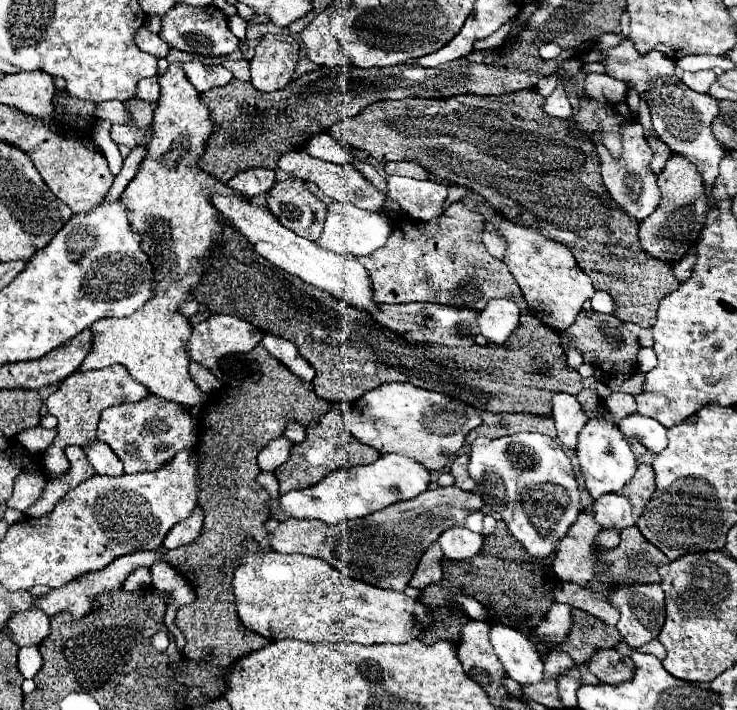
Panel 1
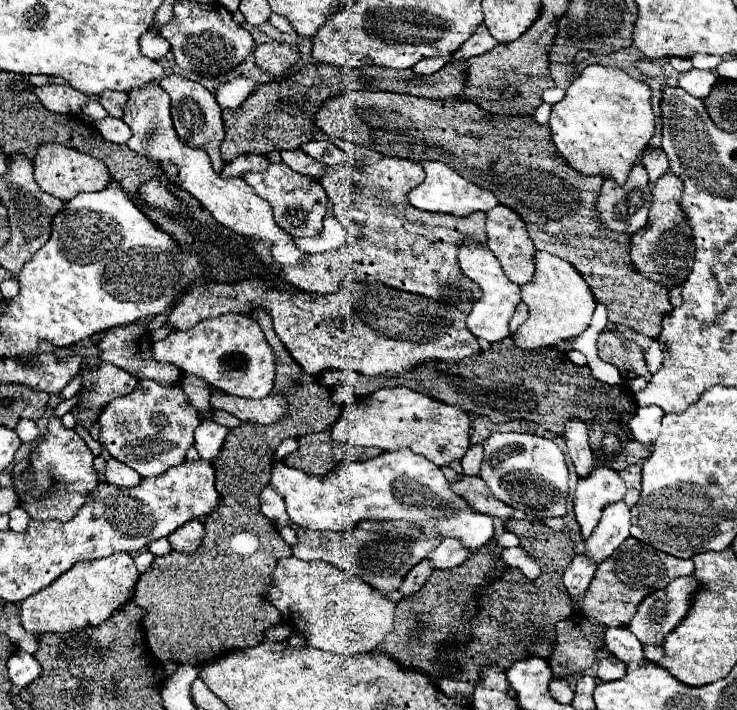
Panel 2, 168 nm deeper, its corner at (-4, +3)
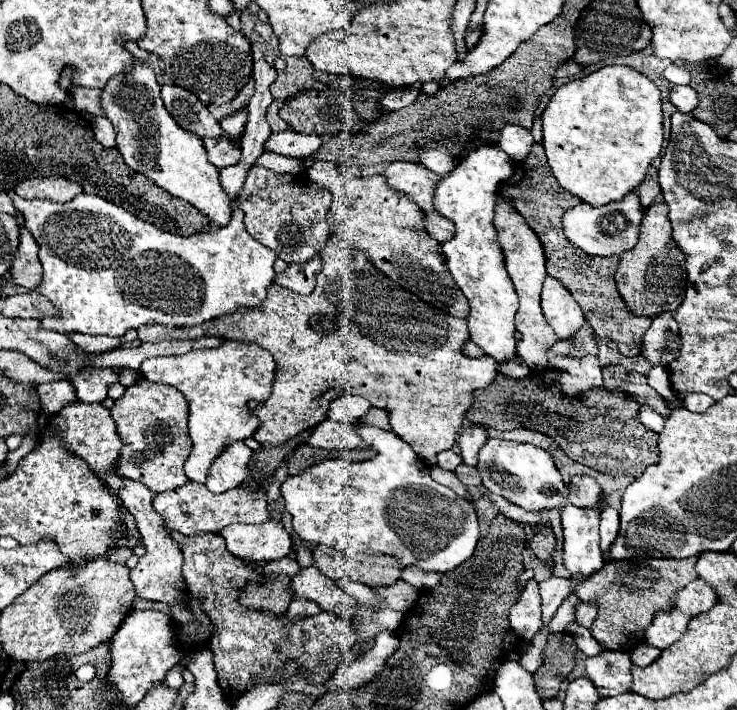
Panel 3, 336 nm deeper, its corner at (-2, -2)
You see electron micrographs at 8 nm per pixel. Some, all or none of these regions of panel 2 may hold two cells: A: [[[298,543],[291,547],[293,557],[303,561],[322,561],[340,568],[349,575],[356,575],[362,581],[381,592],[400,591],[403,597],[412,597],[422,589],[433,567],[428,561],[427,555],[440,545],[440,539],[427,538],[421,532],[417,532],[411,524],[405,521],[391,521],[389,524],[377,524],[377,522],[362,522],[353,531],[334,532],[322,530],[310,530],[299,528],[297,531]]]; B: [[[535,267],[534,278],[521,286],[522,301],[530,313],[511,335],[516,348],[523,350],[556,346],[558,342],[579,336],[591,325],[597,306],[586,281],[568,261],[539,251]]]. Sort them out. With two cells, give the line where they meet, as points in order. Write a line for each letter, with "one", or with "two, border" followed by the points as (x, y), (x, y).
A: two, border (427, 558), (420, 560), (403, 577), (397, 590)
B: one

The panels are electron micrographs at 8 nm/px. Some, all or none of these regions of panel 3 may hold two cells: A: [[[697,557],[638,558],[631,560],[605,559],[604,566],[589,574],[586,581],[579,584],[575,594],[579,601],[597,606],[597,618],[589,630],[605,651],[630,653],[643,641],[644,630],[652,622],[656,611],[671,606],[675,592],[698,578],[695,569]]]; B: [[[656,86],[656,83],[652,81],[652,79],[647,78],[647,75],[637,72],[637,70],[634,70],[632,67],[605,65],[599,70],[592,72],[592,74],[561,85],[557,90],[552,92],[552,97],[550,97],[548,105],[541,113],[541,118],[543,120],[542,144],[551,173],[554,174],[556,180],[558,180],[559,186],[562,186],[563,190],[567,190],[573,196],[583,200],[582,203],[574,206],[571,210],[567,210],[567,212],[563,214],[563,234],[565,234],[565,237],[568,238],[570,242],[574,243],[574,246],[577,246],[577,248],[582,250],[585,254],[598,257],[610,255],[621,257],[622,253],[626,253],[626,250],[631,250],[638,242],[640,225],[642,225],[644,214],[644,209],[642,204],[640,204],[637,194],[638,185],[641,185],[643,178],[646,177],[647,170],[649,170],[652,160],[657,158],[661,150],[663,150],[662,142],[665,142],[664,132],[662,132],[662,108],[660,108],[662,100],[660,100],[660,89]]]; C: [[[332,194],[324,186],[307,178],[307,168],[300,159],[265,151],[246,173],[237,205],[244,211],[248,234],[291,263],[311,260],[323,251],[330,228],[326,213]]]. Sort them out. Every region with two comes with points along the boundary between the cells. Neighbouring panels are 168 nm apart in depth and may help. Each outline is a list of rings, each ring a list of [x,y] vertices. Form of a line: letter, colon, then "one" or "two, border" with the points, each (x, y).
A: one
B: two, border (636, 191), (629, 191), (620, 199), (603, 205), (592, 205), (587, 201), (582, 201)
C: two, border (255, 165), (262, 165), (284, 174), (306, 173)

